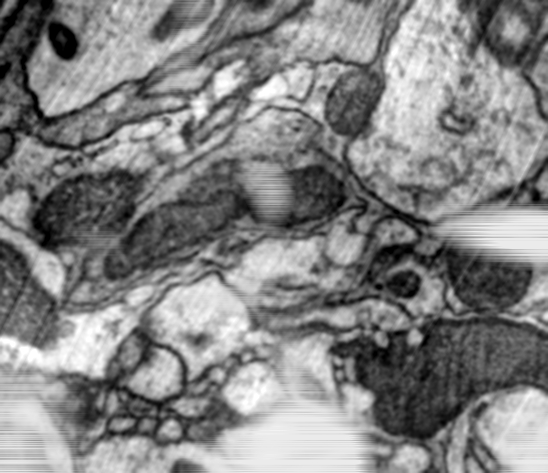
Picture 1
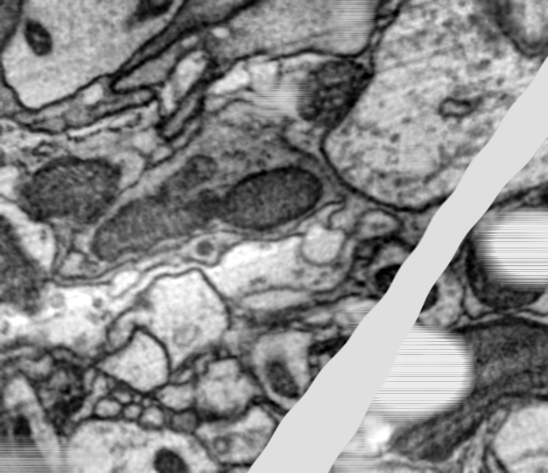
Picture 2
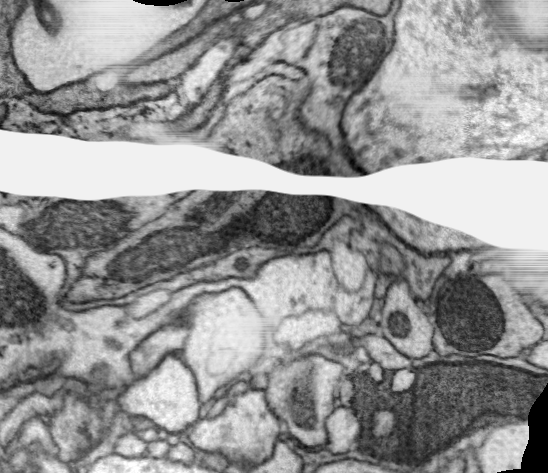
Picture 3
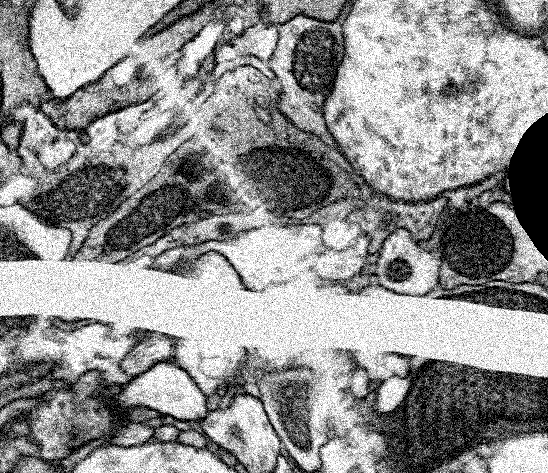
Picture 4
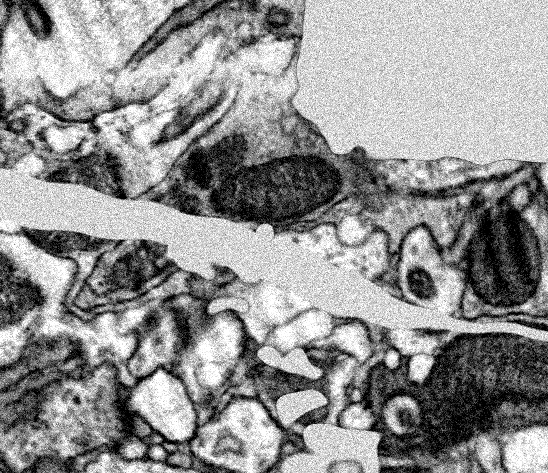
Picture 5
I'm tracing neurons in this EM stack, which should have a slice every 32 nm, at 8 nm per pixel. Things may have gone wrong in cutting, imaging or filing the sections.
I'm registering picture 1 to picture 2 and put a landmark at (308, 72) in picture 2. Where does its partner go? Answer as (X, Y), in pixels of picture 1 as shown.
(335, 79)

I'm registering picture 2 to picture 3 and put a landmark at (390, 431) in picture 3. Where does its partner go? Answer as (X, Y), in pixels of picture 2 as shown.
(417, 426)

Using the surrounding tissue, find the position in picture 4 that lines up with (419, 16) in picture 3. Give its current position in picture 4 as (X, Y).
(375, 15)

